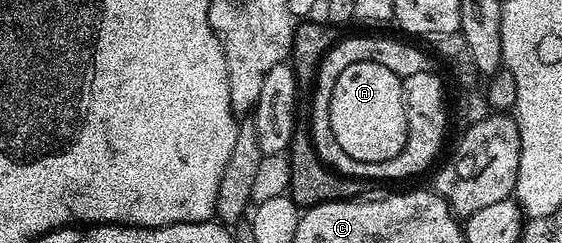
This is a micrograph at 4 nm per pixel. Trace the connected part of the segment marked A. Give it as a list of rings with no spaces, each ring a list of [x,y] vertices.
[[[356,62],[336,79],[330,102],[331,126],[341,149],[349,158],[360,162],[385,162],[404,149],[406,136],[406,107],[402,97],[402,77],[392,74],[380,62]]]

